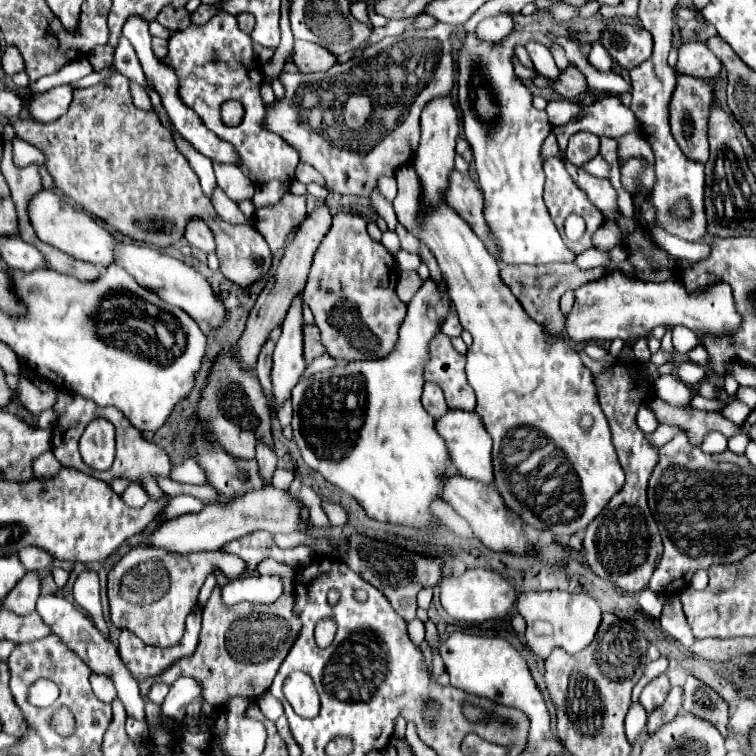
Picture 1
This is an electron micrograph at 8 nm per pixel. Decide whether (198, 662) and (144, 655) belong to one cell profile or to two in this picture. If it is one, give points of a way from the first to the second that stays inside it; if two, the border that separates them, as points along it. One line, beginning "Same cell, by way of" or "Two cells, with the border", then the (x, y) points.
Two cells, with the border (137, 681), (139, 679), (147, 680), (159, 676), (170, 668), (172, 664), (175, 664), (182, 658), (191, 656), (196, 651), (201, 632), (202, 607)

